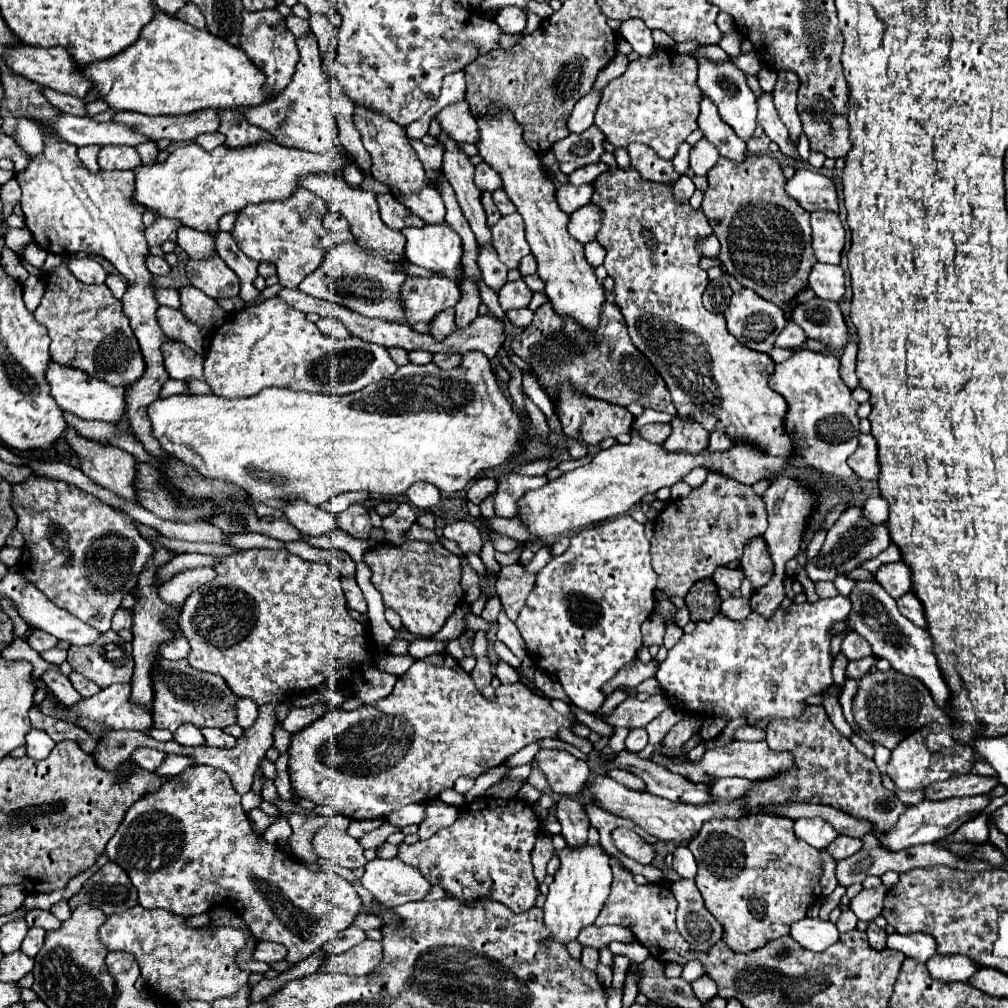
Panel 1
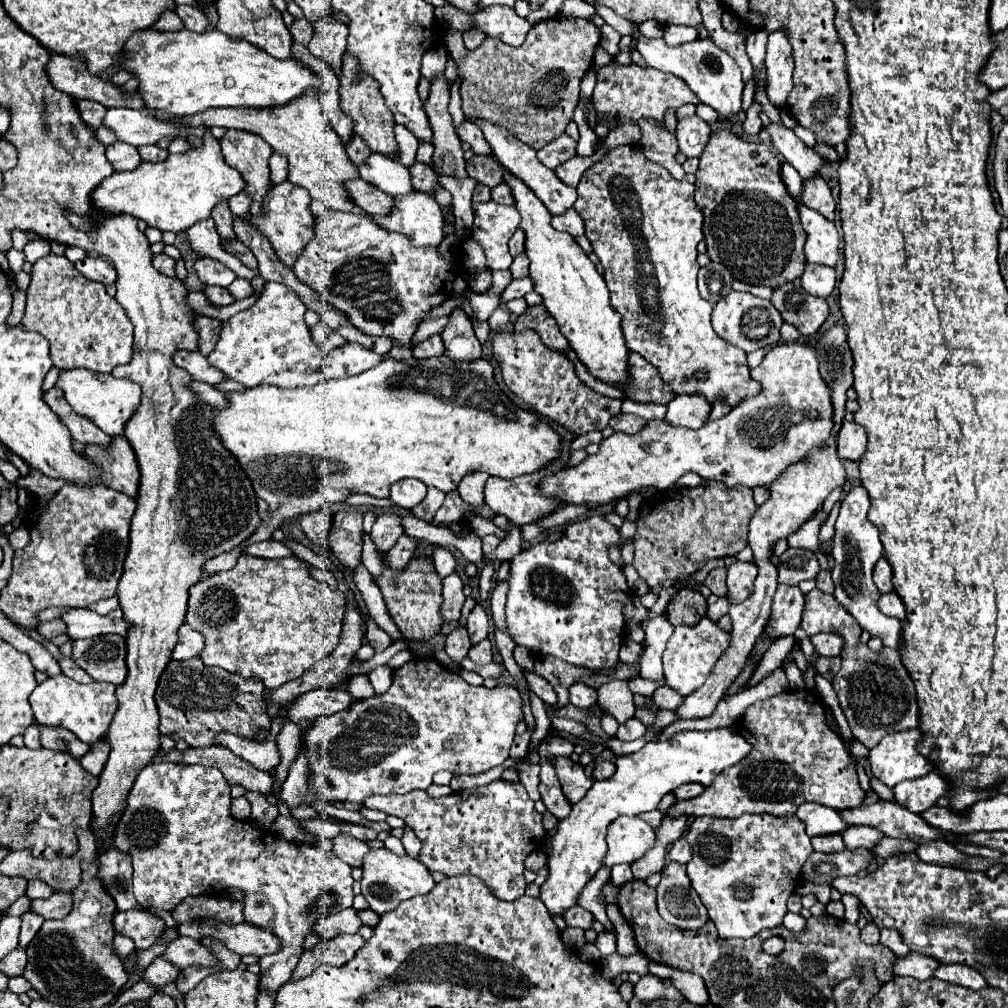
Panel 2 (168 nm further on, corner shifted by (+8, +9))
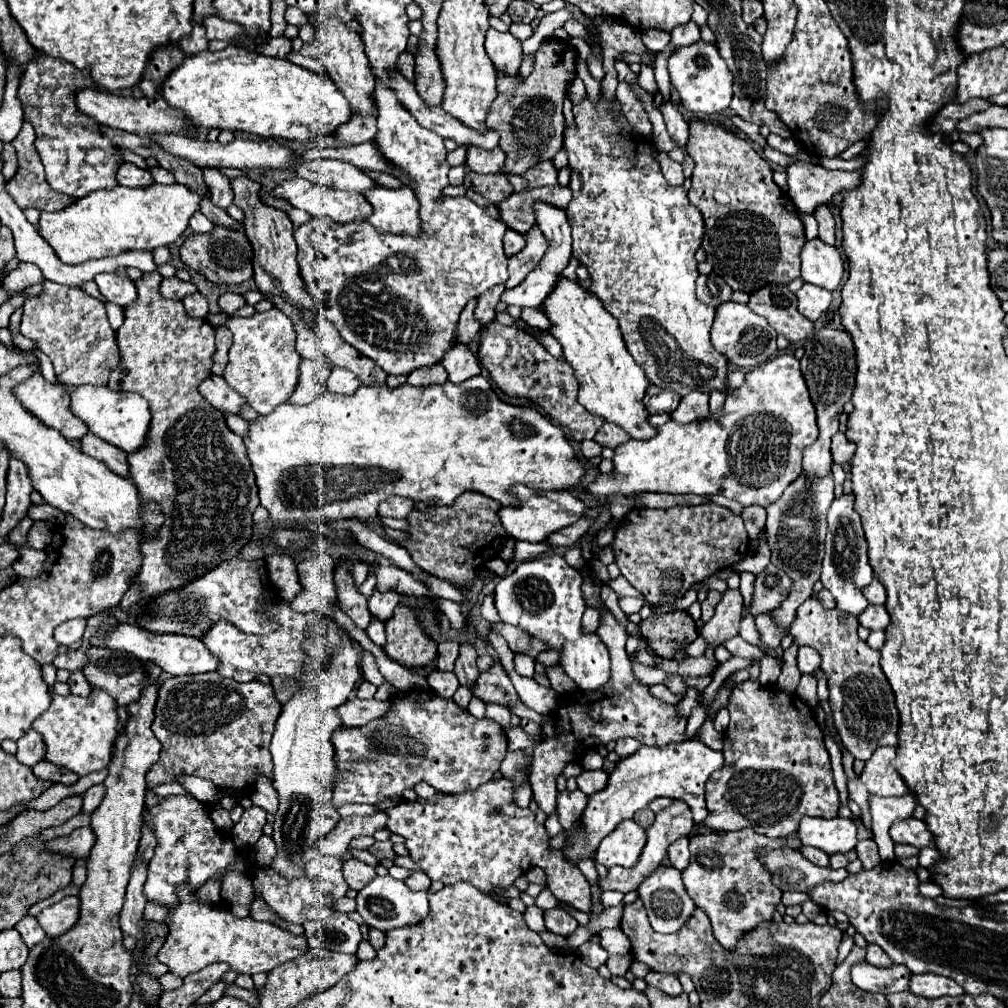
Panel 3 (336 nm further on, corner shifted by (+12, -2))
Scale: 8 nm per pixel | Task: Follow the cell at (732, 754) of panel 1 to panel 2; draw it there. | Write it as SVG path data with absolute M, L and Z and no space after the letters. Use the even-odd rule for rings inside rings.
M721 727L713 731L681 731L667 741L649 741L641 751L619 757L615 763L615 777L595 781L589 793L573 805L571 815L559 821L555 835L549 835L543 843L543 851L549 857L549 875L541 885L539 899L545 903L549 913L561 917L567 909L579 903L583 887L595 877L607 855L605 831L611 821L621 815L635 817L657 809L661 797L683 783L711 785L721 771L743 761L751 749L753 745L737 733L735 727Z

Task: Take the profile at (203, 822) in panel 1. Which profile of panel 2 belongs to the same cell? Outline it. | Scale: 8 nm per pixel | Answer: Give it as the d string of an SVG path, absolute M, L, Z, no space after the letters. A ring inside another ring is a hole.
M149 763L135 779L135 785L131 787L129 791L129 797L127 797L127 807L125 811L121 813L121 819L115 827L115 835L113 835L113 841L111 845L127 855L131 855L133 859L133 891L135 891L135 899L137 903L143 907L143 909L157 909L157 911L173 911L185 897L197 897L197 895L223 895L227 889L239 889L243 893L243 899L241 899L241 905L243 905L243 915L245 915L245 921L251 923L251 925L257 925L269 933L273 933L275 937L279 937L281 941L281 949L273 955L267 955L263 961L259 961L261 965L261 973L259 973L259 991L265 991L265 993L277 993L279 987L283 983L287 983L291 979L291 973L303 953L303 941L307 937L307 933L313 931L315 923L327 915L333 915L333 913L339 913L343 909L349 909L353 905L353 877L351 877L351 867L347 863L343 863L339 857L335 857L335 853L331 851L323 851L319 849L317 845L305 845L305 843L289 843L289 841L283 841L279 837L275 837L271 843L269 839L273 839L267 829L259 827L255 821L249 819L243 821L243 819L235 819L231 815L231 787L227 783L227 779L223 777L223 773L219 773L219 769L215 767L201 767L201 765L177 765L177 763Z

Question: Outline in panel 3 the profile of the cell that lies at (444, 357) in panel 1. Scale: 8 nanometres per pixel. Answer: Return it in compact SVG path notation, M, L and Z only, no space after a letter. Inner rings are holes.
M457 344L453 350L449 350L441 364L449 372L449 380L453 384L461 384L461 382L481 374L479 360L471 354L471 350L465 344Z

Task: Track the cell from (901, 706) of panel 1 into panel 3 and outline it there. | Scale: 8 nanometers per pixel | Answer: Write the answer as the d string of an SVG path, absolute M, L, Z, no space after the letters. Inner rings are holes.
M811 596L805 600L789 628L797 646L811 646L821 656L821 670L829 680L829 706L833 724L841 736L843 746L857 758L867 760L879 746L897 746L899 712L893 690L879 666L879 652L869 648L857 636L859 622L855 616L841 610L825 610L819 600Z

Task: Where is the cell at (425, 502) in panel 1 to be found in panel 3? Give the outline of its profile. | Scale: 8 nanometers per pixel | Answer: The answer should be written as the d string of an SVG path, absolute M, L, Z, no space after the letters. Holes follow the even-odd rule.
M391 496L379 504L379 516L391 516L391 518L405 518L413 510L413 500Z

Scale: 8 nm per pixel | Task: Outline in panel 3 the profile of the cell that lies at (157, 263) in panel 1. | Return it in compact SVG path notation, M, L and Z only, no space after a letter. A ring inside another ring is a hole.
M163 278L161 282L161 294L165 298L173 298L173 300L183 300L185 296L189 294L195 294L197 292L197 286L191 284L191 282L183 282L179 278Z

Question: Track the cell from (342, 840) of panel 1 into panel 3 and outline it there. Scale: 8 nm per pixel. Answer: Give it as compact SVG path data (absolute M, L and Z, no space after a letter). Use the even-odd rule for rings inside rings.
M345 860L343 862L343 876L351 890L361 890L365 884L369 884L375 876L375 868L359 862L359 860Z

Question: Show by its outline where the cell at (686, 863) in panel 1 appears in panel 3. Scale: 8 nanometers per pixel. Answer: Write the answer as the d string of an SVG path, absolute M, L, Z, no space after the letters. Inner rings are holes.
M681 838L681 840L675 840L671 846L669 846L669 864L675 866L677 870L685 870L687 864L689 864L689 838Z

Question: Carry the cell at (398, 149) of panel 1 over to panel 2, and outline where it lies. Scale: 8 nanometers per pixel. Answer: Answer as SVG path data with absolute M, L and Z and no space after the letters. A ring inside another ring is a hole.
M343 55L343 73L341 73L339 81L341 81L341 87L339 87L341 109L353 121L353 131L367 143L367 147L373 153L399 161L399 149L397 149L397 141L395 141L395 133L393 133L393 127L395 127L393 113L389 111L389 107L385 105L385 101L379 93L379 83L373 77L369 77L367 73L363 73L359 69L359 65L355 65L355 57L347 57L347 55Z

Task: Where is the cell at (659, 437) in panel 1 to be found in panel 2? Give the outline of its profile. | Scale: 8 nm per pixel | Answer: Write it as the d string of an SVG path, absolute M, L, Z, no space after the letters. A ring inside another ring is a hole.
M619 413L615 415L609 425L615 429L615 431L623 431L623 433L639 433L647 421L643 417L637 417L637 415L625 415L625 413Z

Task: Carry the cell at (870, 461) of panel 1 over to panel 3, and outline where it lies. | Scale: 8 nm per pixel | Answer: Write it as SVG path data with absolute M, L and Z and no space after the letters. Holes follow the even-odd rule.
M837 432L831 440L831 454L833 454L833 462L837 464L847 464L853 458L855 452L855 444L851 440L847 440L847 436L843 432Z

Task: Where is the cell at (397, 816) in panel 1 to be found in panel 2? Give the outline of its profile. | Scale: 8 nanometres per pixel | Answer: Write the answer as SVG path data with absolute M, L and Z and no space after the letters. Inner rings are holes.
M493 781L483 787L475 789L463 789L457 793L451 793L443 799L433 799L425 791L411 791L407 795L373 795L365 799L365 807L383 811L387 815L401 817L407 827L415 829L415 835L423 841L419 861L427 865L429 871L439 871L447 877L469 873L485 881L485 885L503 901L515 901L525 893L525 879L523 879L523 861L531 853L541 849L539 841L546 836L542 824L542 815L535 810L534 802L527 795L525 787L518 783L508 781Z

